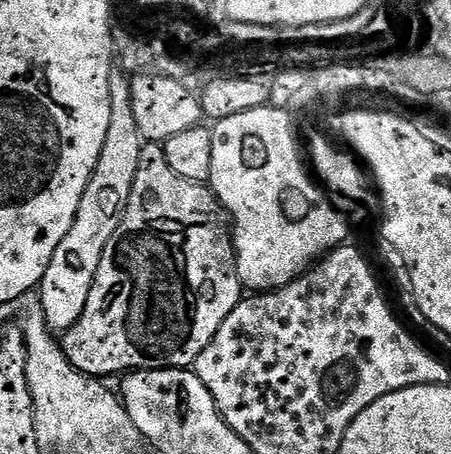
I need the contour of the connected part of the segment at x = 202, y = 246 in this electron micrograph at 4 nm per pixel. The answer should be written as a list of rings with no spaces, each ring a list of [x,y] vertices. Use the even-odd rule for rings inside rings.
[[[151,141],[145,142],[140,149],[138,157],[138,173],[134,177],[134,185],[130,189],[130,201],[124,210],[122,221],[110,237],[106,249],[102,253],[102,261],[98,261],[98,273],[94,273],[94,285],[90,289],[90,297],[86,297],[86,309],[82,309],[82,317],[68,331],[63,332],[62,346],[64,356],[72,362],[84,375],[93,377],[105,377],[104,375],[123,376],[130,371],[157,371],[163,367],[182,367],[191,368],[197,357],[214,341],[214,333],[230,317],[230,313],[240,304],[242,298],[242,288],[238,269],[236,268],[236,245],[232,237],[232,228],[230,226],[230,216],[224,210],[216,194],[212,192],[211,186],[186,181],[186,177],[178,177],[174,169],[170,169],[170,164],[166,162],[166,153],[163,146]]]

